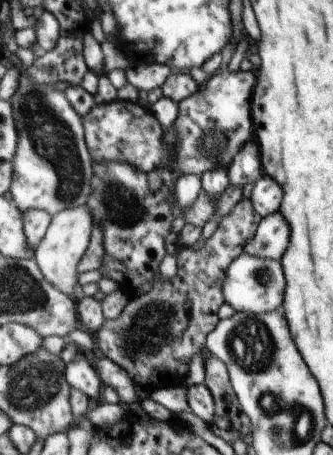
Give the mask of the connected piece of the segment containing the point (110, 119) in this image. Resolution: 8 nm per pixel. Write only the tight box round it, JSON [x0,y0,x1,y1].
[82,99,171,174]

